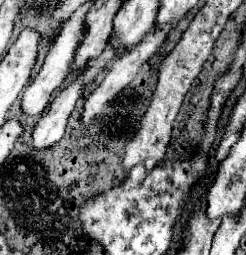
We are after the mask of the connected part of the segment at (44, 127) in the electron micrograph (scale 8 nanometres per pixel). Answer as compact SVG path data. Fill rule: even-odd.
M110 44L106 46L104 54L98 60L92 60L88 64L88 68L84 72L80 72L48 106L48 110L40 116L40 120L36 122L34 130L32 130L32 150L46 150L50 148L54 142L58 142L64 136L66 130L66 120L70 116L70 112L74 110L76 100L82 96L82 88L96 80L96 76L106 70L108 62L112 60L112 48Z

